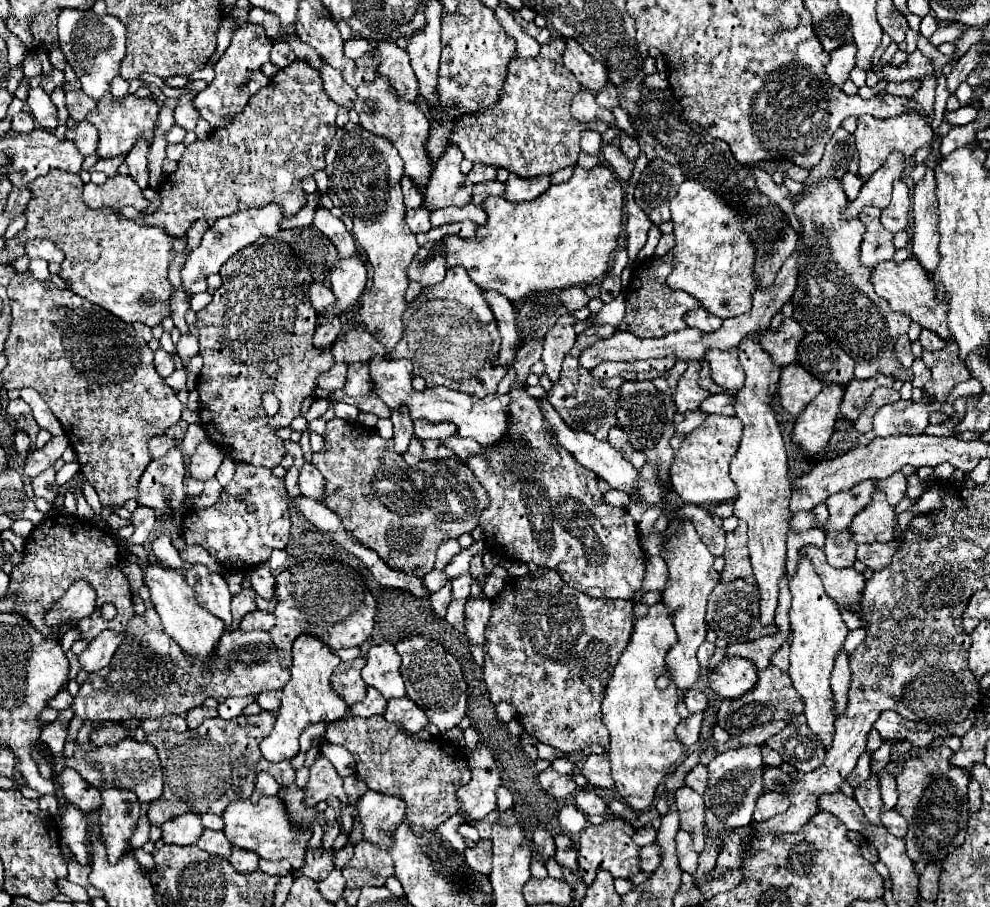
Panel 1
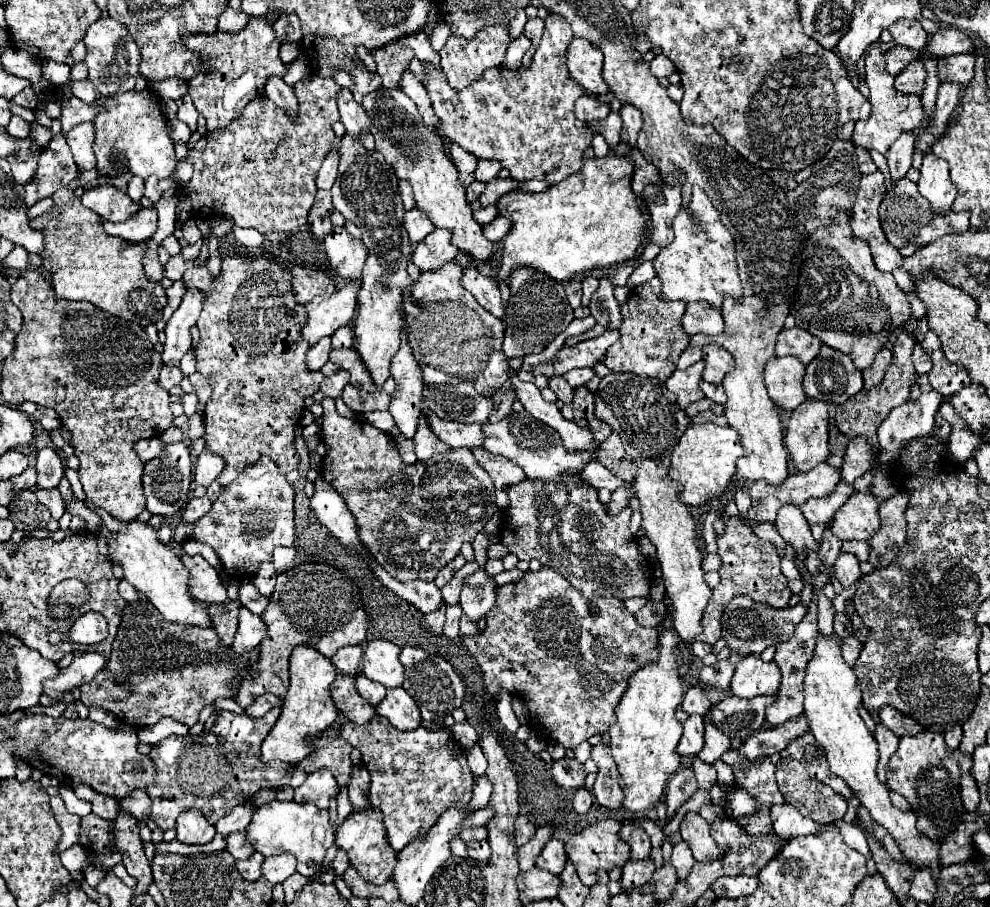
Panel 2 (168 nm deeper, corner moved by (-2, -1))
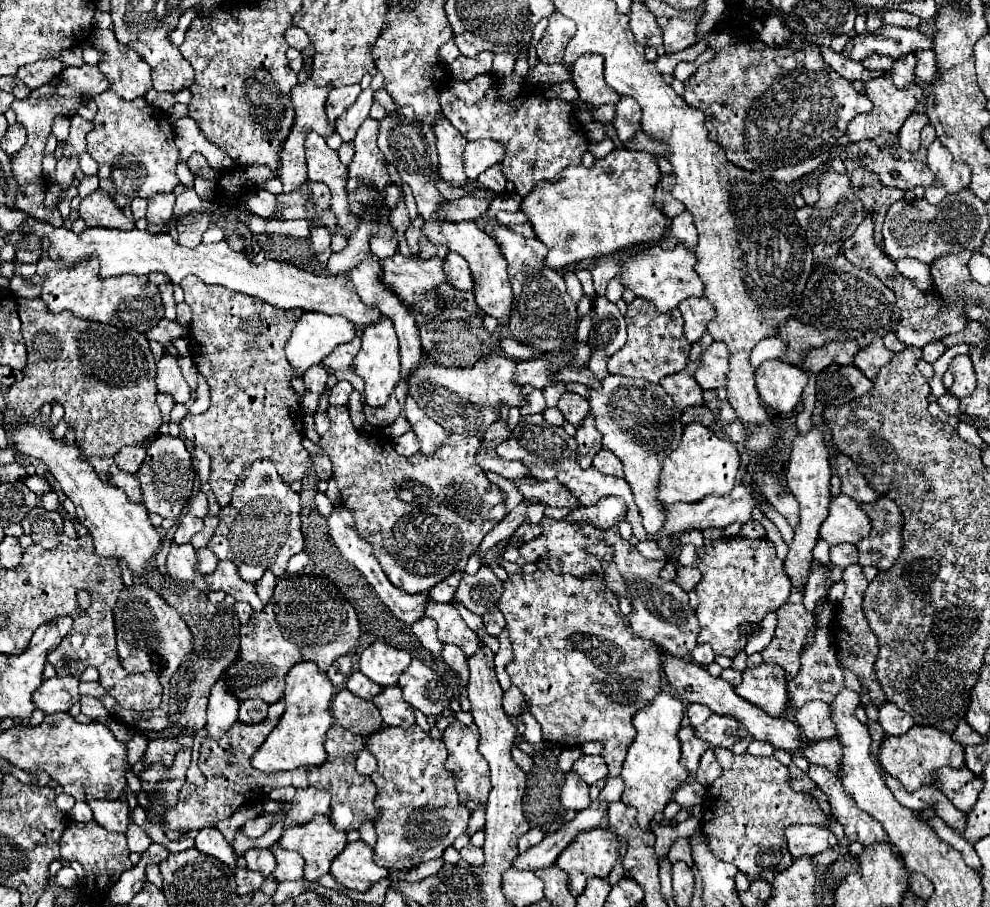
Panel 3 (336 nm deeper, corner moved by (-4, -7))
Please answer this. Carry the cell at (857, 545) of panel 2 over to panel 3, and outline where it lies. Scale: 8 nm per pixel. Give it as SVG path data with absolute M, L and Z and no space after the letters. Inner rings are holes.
M840 543L840 545L830 547L830 563L836 565L836 567L840 567L840 569L846 569L848 565L858 563L858 553L856 553L854 545Z

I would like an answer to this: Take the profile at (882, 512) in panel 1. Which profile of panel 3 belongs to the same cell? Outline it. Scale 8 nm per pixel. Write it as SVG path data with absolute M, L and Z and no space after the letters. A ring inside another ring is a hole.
M840 493L830 501L830 515L824 519L820 527L820 539L828 541L830 545L838 543L856 543L870 533L870 521L866 513L862 513L860 505Z

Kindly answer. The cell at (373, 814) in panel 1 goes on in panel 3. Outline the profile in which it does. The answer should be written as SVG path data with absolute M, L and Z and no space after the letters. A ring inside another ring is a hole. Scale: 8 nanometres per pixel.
M348 843L346 849L332 861L330 875L342 887L352 891L366 891L370 885L388 877L388 871L374 865L374 851L364 843Z

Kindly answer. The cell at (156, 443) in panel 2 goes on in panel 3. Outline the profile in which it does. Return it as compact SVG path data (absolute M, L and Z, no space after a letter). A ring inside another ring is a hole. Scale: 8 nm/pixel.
M134 445L134 447L122 447L122 449L116 453L114 461L116 461L116 465L118 465L122 471L126 471L126 473L136 473L136 471L140 469L144 457L146 457L146 449Z

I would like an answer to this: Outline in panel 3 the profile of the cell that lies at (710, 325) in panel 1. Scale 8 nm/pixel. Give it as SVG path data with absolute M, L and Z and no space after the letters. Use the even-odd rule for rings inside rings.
M688 297L678 305L682 317L684 317L684 337L690 343L696 343L704 331L708 321L714 317L714 309L706 297Z

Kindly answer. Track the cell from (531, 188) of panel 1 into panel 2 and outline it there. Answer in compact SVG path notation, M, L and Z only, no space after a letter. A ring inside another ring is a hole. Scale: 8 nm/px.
M496 177L496 179L488 181L488 185L486 185L486 189L484 189L484 193L480 195L478 201L480 201L484 207L486 207L486 205L494 205L494 201L500 199L502 195L506 195L506 193L510 193L510 191L518 191L518 185L520 185L520 181L516 181L516 179L512 179L512 177L506 177L506 179Z

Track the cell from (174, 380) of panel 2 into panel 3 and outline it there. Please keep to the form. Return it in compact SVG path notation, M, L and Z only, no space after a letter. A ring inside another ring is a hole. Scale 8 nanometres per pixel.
M162 393L156 395L156 405L160 407L160 413L162 413L162 423L170 423L170 409L174 407L174 403L170 401L170 397L164 397Z

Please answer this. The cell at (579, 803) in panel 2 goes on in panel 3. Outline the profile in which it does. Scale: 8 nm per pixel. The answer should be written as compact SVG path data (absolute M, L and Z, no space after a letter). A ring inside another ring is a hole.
M566 773L566 781L560 793L560 803L564 809L576 809L576 811L582 811L590 805L588 785L576 773Z

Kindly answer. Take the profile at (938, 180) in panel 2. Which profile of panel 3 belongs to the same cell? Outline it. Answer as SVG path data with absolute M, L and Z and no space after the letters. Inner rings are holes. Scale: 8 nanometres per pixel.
M938 139L928 147L928 167L946 193L956 193L970 185L970 167L964 161L954 161L952 153Z

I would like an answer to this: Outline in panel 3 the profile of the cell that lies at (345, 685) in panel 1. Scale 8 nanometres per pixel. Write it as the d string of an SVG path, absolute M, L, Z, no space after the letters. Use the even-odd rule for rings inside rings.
M342 689L334 697L332 715L344 729L362 737L368 737L382 727L382 717L376 705L352 695L348 689Z

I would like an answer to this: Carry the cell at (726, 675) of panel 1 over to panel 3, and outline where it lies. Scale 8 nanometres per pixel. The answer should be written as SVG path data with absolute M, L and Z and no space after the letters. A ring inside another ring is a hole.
M758 665L754 671L742 673L742 683L736 687L736 693L764 709L774 717L782 717L788 703L786 677L780 665Z

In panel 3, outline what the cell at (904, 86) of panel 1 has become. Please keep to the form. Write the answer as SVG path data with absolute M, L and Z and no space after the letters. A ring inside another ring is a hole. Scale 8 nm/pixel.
M914 53L902 55L892 63L892 69L888 71L890 79L898 87L908 87L916 77L914 77Z

